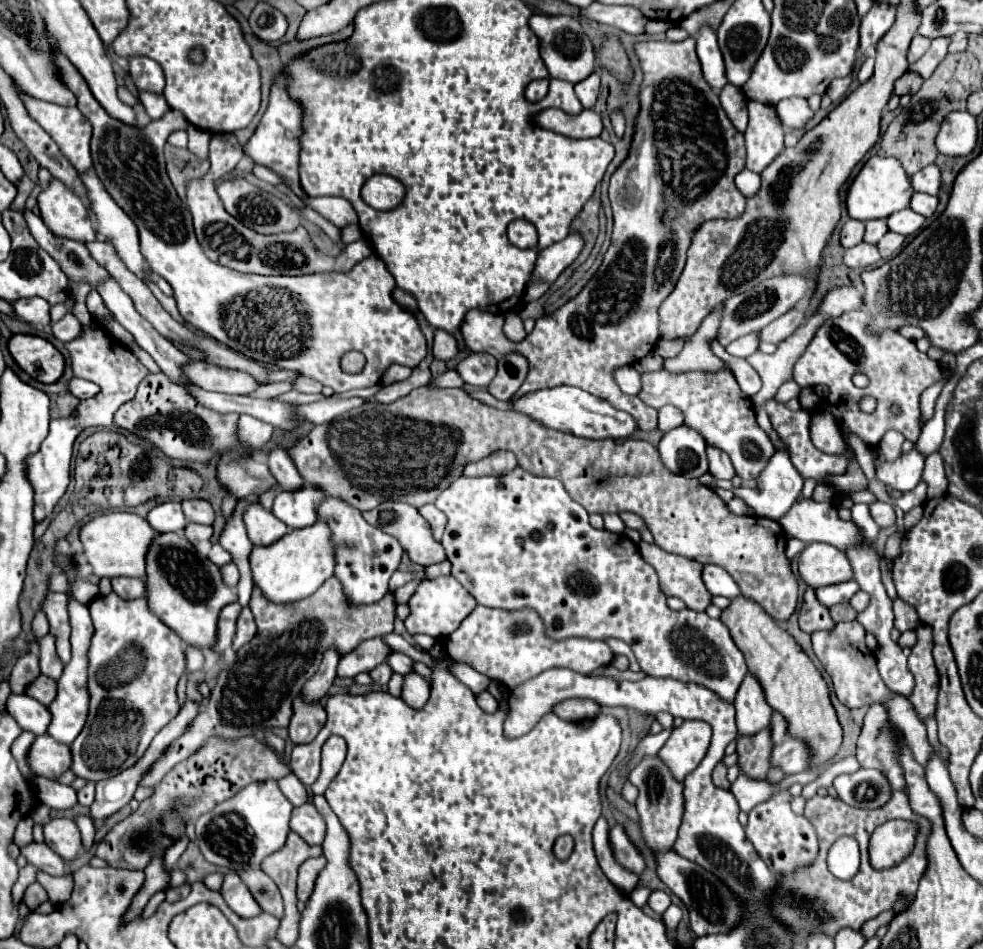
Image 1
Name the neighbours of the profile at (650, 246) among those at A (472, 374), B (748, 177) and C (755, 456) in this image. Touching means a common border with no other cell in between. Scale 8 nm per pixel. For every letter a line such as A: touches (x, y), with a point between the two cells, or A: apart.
A: touches (486, 353)
B: touches (737, 186)
C: touches (645, 403)

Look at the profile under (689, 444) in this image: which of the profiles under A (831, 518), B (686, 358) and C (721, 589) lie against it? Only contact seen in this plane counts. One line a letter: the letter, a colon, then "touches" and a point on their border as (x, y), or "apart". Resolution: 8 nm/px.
A: apart
B: apart
C: apart

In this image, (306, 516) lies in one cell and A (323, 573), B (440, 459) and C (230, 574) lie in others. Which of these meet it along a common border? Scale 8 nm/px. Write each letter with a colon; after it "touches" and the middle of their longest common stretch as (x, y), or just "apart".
A: touches (303, 527)
B: touches (315, 487)
C: apart

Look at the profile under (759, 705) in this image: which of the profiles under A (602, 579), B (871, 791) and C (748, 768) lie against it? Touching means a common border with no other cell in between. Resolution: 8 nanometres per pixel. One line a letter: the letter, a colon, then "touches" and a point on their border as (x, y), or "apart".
A: touches (739, 686)
B: apart
C: touches (753, 735)

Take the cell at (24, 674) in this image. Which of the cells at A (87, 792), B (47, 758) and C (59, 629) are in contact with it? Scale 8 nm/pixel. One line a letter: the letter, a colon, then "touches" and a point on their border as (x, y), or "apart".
A: apart
B: apart
C: apart

